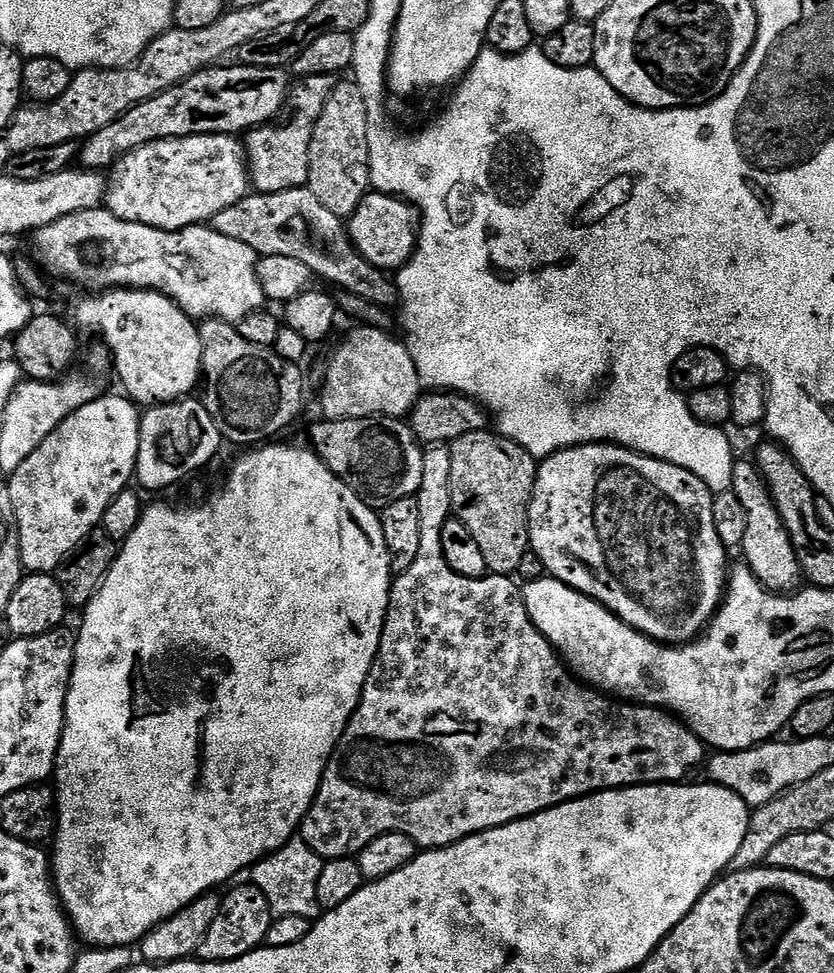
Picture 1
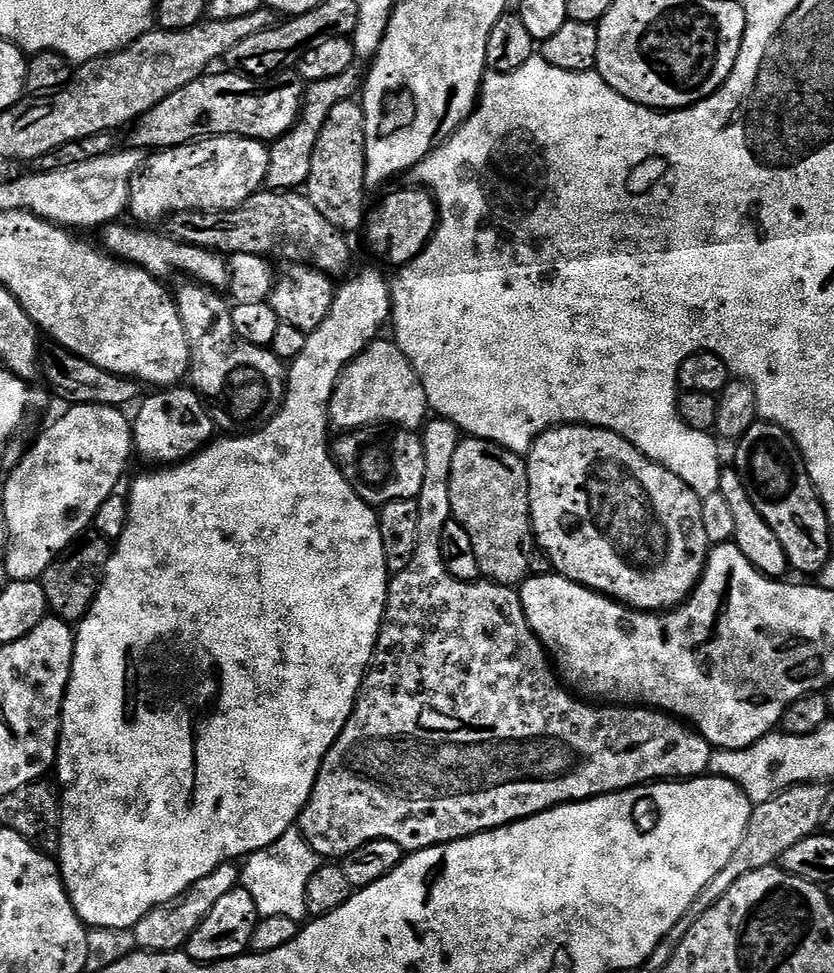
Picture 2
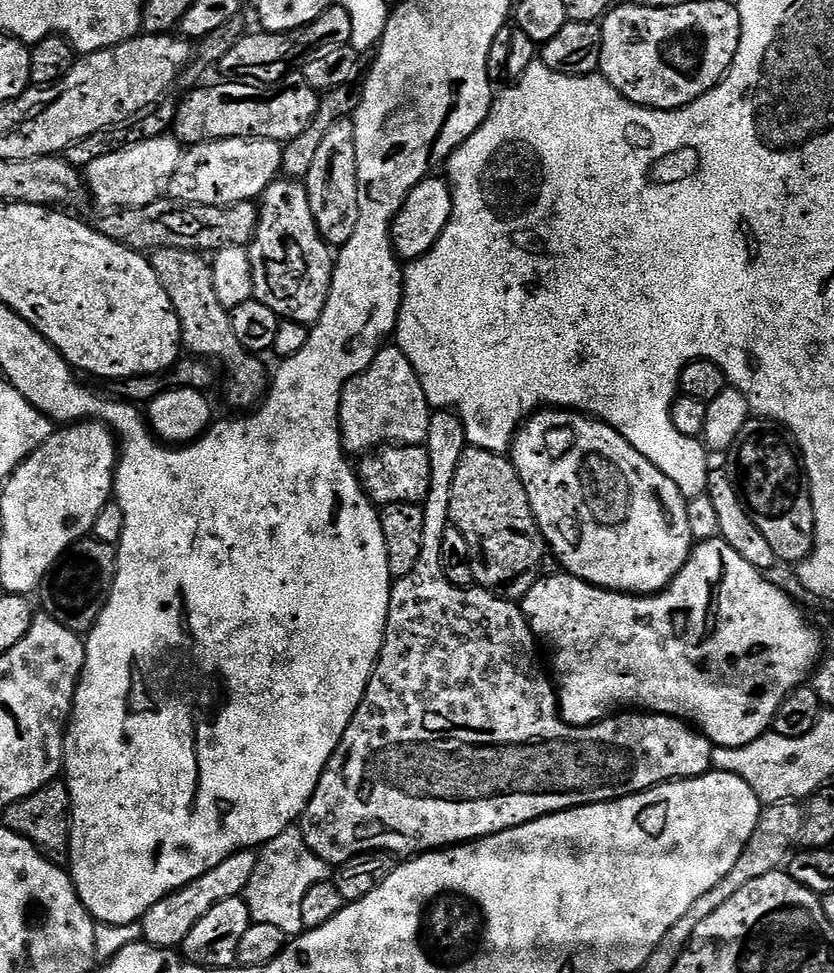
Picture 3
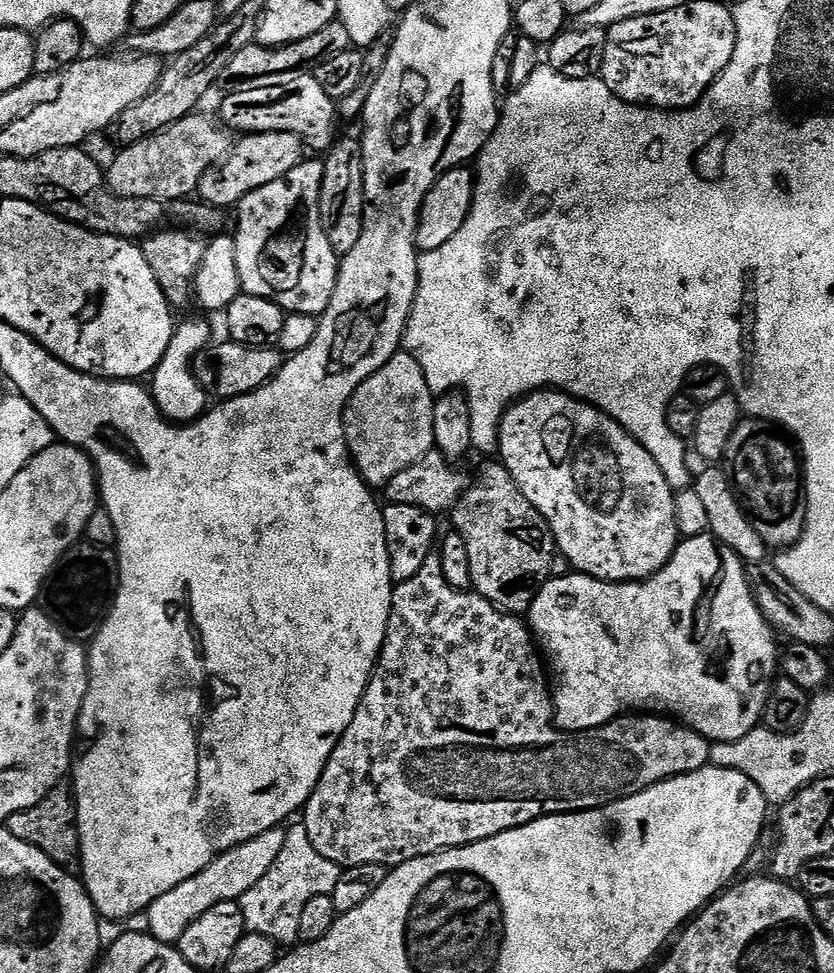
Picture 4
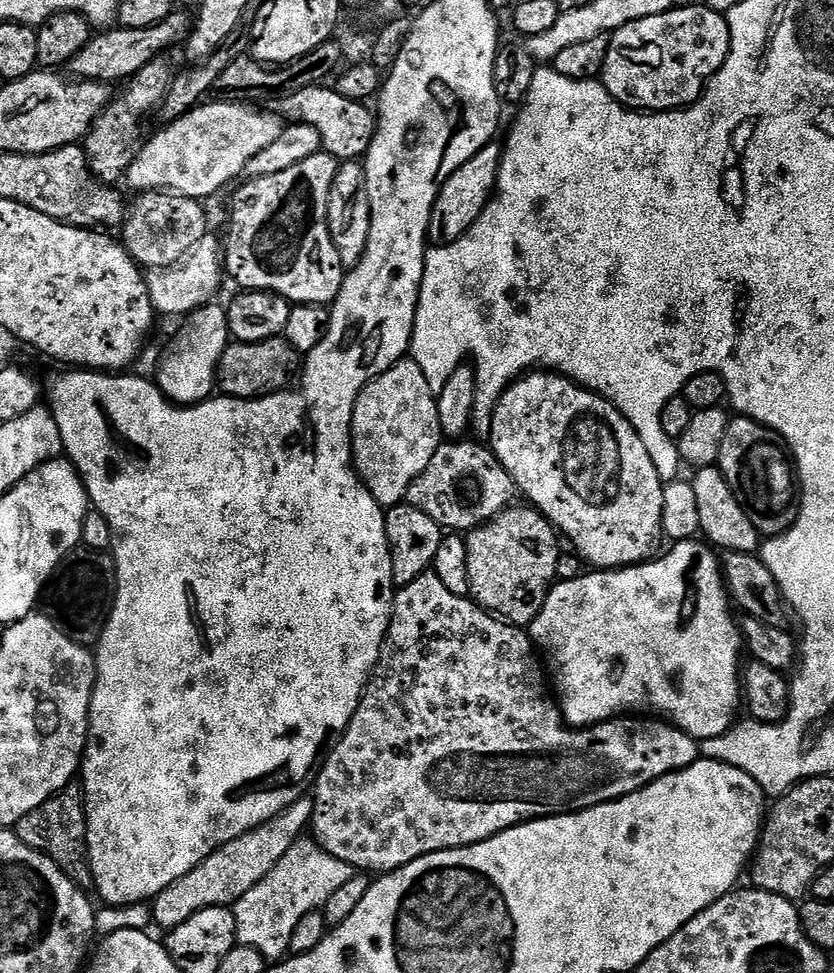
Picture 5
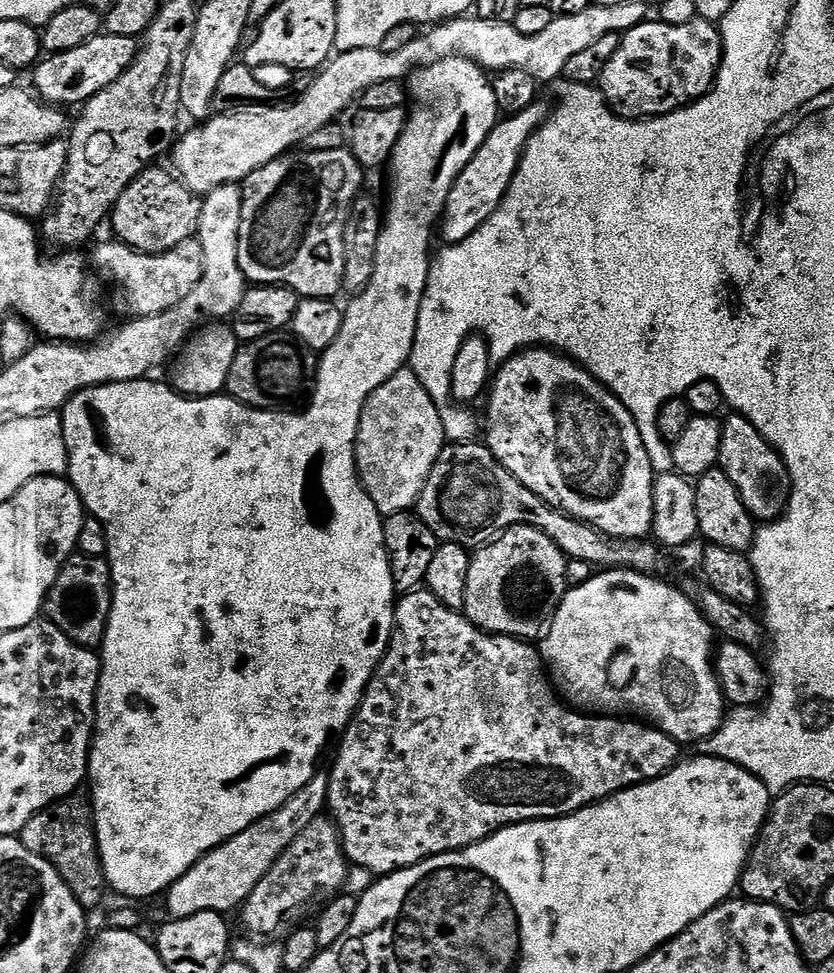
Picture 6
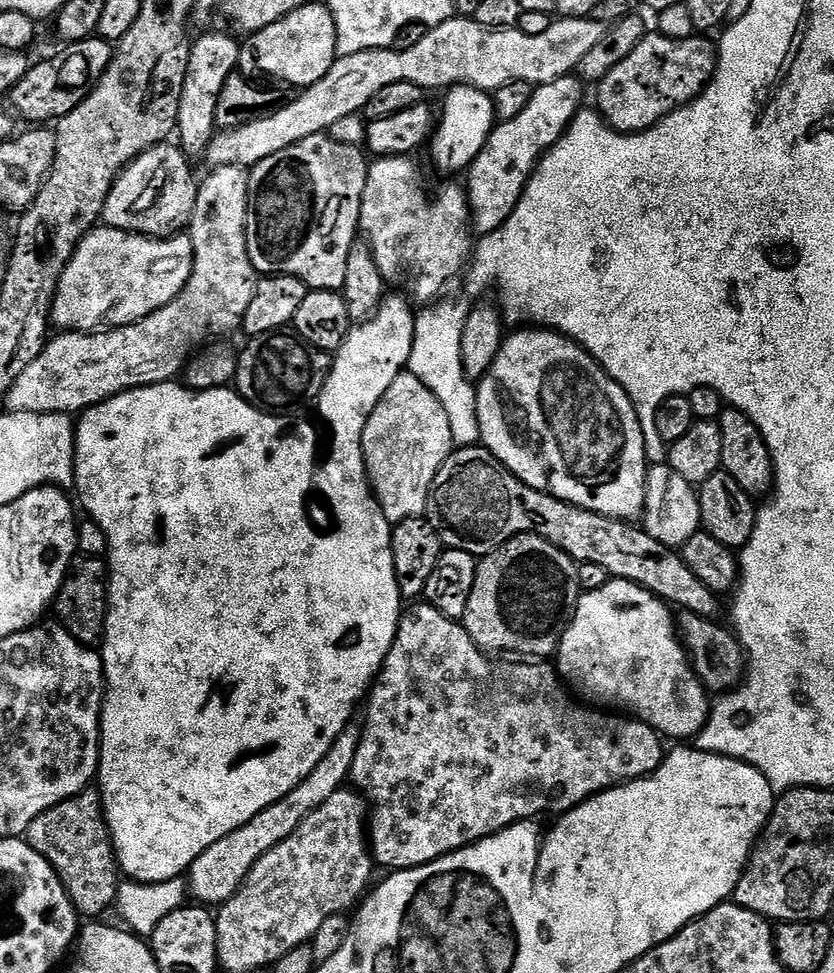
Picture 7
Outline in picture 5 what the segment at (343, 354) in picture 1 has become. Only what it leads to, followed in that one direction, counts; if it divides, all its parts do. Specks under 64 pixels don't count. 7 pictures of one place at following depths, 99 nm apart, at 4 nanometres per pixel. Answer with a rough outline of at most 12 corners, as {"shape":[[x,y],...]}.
{"shape":[[400,360],[358,394],[352,466],[381,508],[441,443],[436,393]]}

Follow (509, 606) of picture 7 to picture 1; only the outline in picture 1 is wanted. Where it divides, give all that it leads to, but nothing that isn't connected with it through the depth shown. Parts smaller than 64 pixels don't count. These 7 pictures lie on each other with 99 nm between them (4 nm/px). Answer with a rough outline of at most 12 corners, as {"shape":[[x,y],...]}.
{"shape":[[492,430],[450,444],[455,519],[488,572],[530,551],[538,461]]}

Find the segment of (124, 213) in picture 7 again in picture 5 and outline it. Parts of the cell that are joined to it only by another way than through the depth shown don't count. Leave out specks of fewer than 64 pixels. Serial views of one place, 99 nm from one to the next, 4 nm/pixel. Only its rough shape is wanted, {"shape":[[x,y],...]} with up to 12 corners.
{"shape":[[170,192],[131,201],[122,243],[167,270],[209,235],[204,204]]}

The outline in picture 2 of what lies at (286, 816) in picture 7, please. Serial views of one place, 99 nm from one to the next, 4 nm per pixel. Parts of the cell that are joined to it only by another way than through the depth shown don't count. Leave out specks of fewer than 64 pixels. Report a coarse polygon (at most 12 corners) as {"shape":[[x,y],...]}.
{"shape":[[235,863],[150,910],[134,931],[137,949],[181,951],[240,883]]}

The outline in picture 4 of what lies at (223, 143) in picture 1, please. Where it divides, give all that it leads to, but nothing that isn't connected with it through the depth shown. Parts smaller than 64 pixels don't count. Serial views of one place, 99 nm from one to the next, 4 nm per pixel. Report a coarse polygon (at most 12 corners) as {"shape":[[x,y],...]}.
{"shape":[[258,132],[202,177],[199,199],[231,209],[305,156],[294,134]]}

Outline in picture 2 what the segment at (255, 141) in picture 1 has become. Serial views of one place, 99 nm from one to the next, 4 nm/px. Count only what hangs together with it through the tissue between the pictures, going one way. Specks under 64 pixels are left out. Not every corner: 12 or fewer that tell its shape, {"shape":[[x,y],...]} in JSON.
{"shape":[[365,69],[313,80],[304,109],[271,145],[267,187],[300,190],[310,178],[318,118],[361,95]]}

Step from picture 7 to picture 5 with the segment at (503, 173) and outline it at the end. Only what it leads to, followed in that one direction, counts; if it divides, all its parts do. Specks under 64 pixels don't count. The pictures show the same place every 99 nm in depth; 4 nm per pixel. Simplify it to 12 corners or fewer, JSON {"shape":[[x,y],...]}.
{"shape":[[493,142],[442,186],[428,240],[453,244],[496,190],[502,148]]}

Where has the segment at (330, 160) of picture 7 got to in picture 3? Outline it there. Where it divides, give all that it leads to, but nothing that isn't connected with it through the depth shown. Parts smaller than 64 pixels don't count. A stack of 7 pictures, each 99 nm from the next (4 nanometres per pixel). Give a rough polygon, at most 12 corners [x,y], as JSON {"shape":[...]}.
{"shape":[[273,180],[248,248],[255,299],[311,326],[332,289],[307,183]]}

